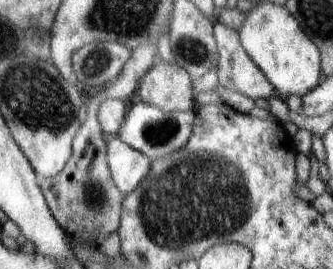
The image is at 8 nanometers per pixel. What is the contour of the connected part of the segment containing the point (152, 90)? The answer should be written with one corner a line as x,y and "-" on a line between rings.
177,61
159,62
140,83
136,99
161,107
165,112
185,112
197,108
193,76

